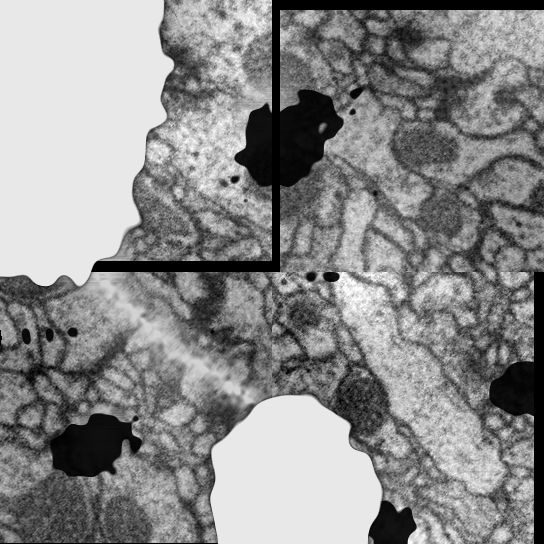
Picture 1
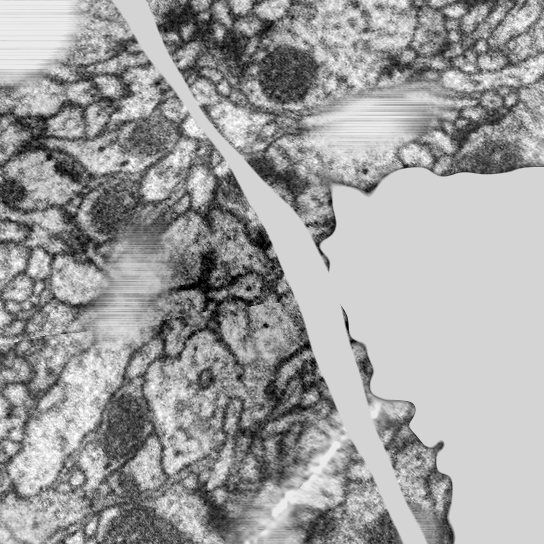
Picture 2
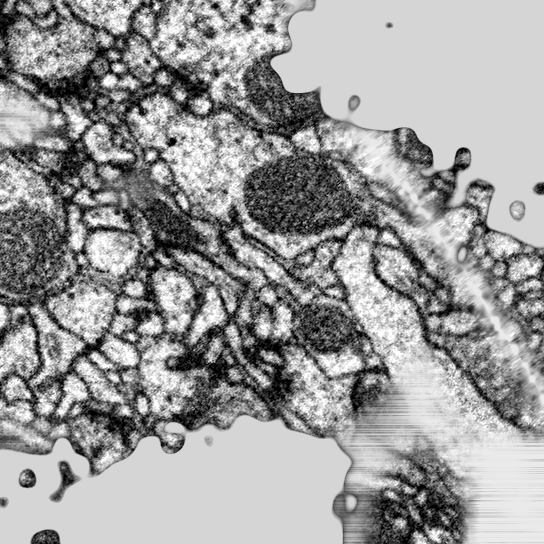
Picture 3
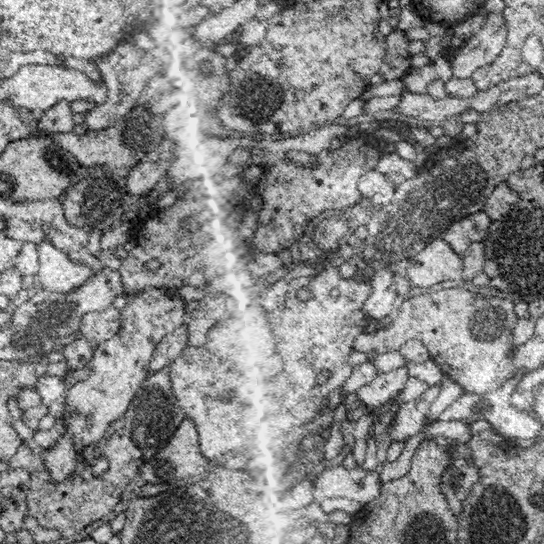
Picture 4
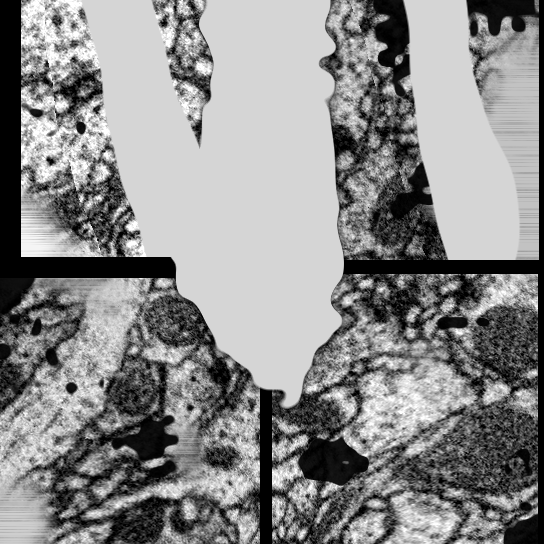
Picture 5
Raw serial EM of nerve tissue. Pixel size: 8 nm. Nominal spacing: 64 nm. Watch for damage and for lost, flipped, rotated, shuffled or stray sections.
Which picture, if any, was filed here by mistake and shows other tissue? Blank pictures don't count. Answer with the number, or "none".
none

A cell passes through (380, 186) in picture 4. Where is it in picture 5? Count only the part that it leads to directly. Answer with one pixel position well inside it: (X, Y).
(101, 172)

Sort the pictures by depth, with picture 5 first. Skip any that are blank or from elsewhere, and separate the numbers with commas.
5, 3, 1, 2, 4

